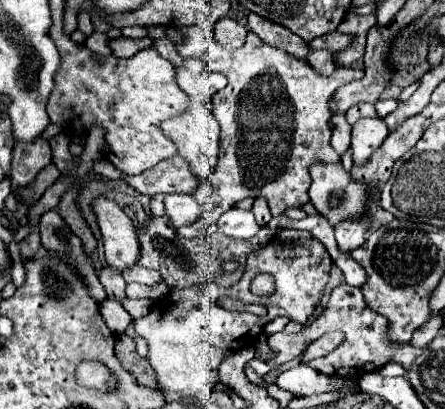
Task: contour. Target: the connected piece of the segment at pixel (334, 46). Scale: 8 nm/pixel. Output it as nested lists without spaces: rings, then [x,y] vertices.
[[[330,32],[330,34],[324,34],[320,38],[314,38],[308,42],[308,48],[310,50],[318,50],[318,48],[324,48],[324,50],[330,50],[330,52],[342,52],[346,50],[348,46],[352,46],[354,42],[354,36],[352,34],[340,34],[340,32]]]

